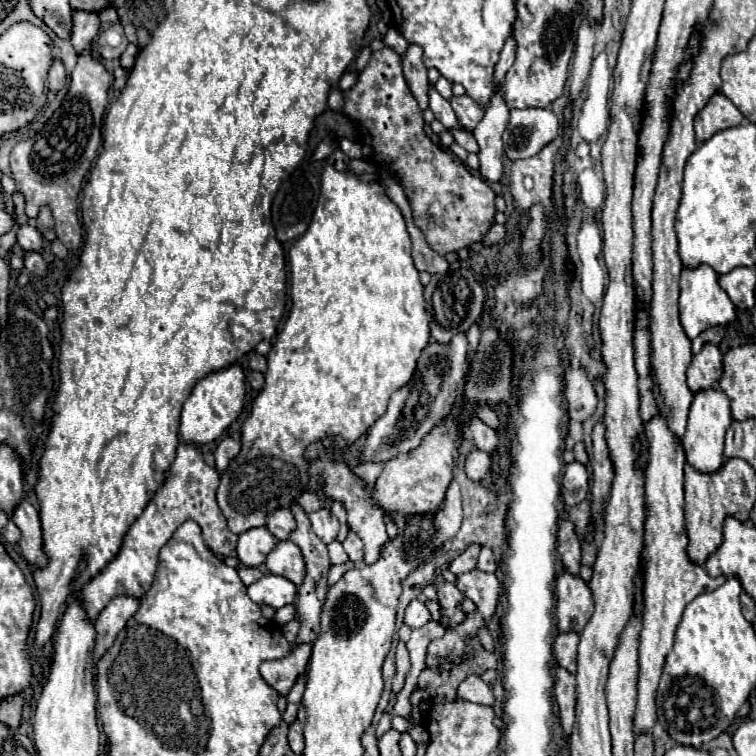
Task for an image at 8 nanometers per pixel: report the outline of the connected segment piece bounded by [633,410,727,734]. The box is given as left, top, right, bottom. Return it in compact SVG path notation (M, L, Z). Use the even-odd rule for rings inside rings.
M659 410L647 424L645 424L645 436L647 436L647 468L645 468L645 500L647 500L647 520L645 520L645 546L643 546L643 558L645 558L645 610L643 610L643 630L641 630L641 644L639 644L639 684L637 684L637 708L635 708L635 722L633 730L635 734L651 732L653 724L657 720L655 716L655 690L659 684L659 676L665 664L665 656L673 646L675 628L683 616L685 606L705 590L715 590L721 586L727 578L711 578L701 564L695 564L689 560L685 548L687 548L687 534L685 534L685 522L683 522L683 466L685 466L685 452L679 442L679 438L669 430L665 414Z

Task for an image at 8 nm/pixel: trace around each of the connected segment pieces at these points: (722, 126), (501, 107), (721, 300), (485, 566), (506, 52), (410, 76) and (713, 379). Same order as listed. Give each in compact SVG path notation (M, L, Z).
M717 92L695 118L697 142L701 144L701 142L709 140L715 132L727 130L741 122L743 122L743 114L735 108L735 104L729 98L725 98L723 94Z
M493 92L493 98L485 110L483 120L473 130L473 136L479 144L479 172L489 182L499 182L503 176L503 142L501 134L509 120L509 108L499 92Z
M699 266L695 270L681 272L681 296L679 296L679 318L685 334L689 338L697 338L709 326L729 326L735 322L735 306L729 296L717 284L717 274L709 266Z
M483 546L483 548L481 548L477 568L483 570L483 572L495 572L497 564L495 564L495 558L493 558L493 550L489 550L489 546Z
M511 36L505 42L505 46L501 50L501 58L499 58L497 66L495 66L495 88L503 82L507 70L513 66L513 62L515 62L515 48L517 48L517 40L515 40L515 36Z
M411 44L407 52L403 54L403 72L405 80L409 84L409 90L413 92L417 104L421 110L427 108L427 68L423 64L423 50L417 44Z
M705 344L699 354L693 356L687 368L687 386L693 394L713 388L723 374L723 358L717 346Z

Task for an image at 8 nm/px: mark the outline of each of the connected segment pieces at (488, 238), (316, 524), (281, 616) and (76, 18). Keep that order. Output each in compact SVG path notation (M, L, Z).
M494 223L488 233L482 238L481 243L484 246L491 246L503 240L505 235L505 226L503 224Z
M321 508L321 510L317 510L317 512L311 512L311 514L309 514L309 520L311 520L313 532L315 532L325 544L331 544L331 542L337 538L339 520L331 514L331 510Z
M289 604L289 606L283 606L283 608L279 608L277 610L277 614L275 614L275 622L279 624L279 626L285 626L289 620L293 620L297 616L297 610L295 610L295 606L293 604Z
M73 12L73 34L71 34L71 44L77 50L77 54L87 54L89 45L93 38L99 34L101 22L97 14L93 12Z

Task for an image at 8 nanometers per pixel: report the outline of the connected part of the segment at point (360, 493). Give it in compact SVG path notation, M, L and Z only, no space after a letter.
M327 440L321 442L321 444L313 444L313 446L307 450L307 456L313 458L313 460L321 460L321 462L323 462L325 494L327 494L331 500L343 502L343 506L345 506L345 510L347 510L347 524L349 524L349 528L351 528L351 530L363 540L363 544L365 544L365 558L363 558L363 562L365 562L365 564L373 564L373 562L377 562L377 558L381 556L381 546L389 540L387 534L385 534L383 510L373 504L373 500L371 500L371 490L365 490L365 488L363 488L363 482L357 480L357 478L351 474L351 470L347 468L347 464L335 462L333 456L323 450L327 444L329 444Z

